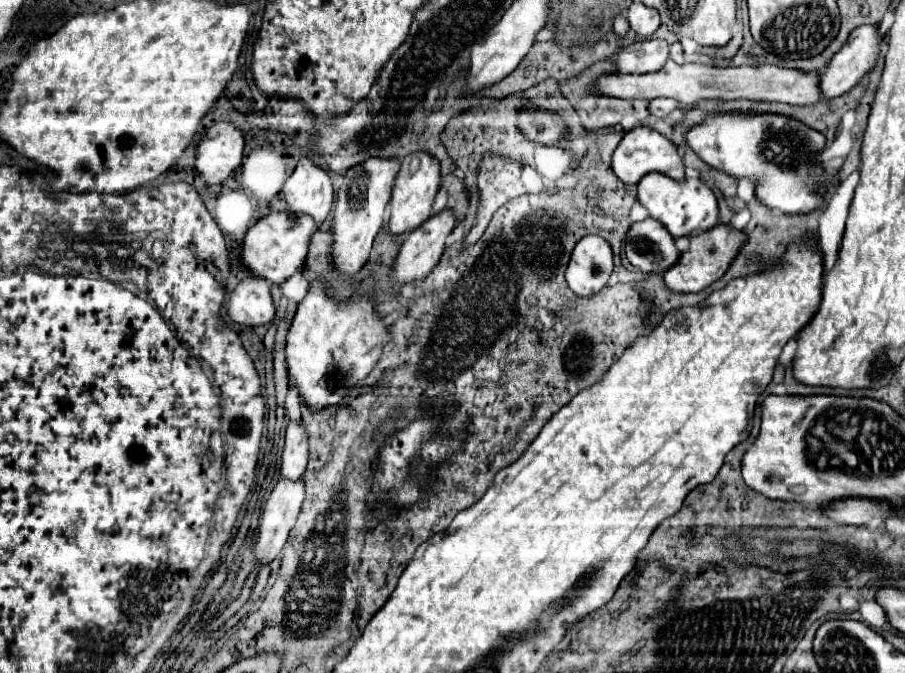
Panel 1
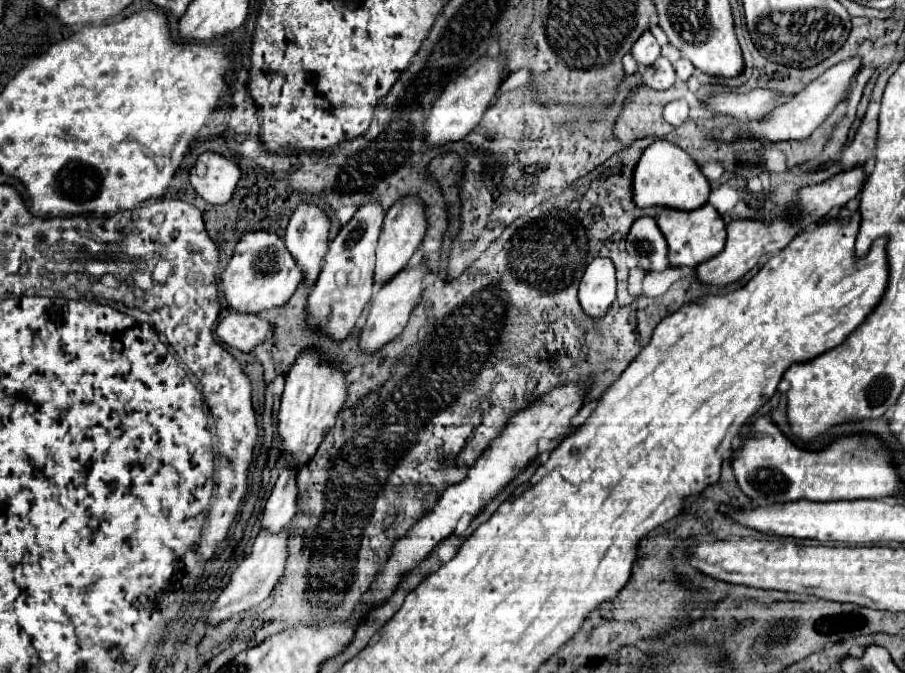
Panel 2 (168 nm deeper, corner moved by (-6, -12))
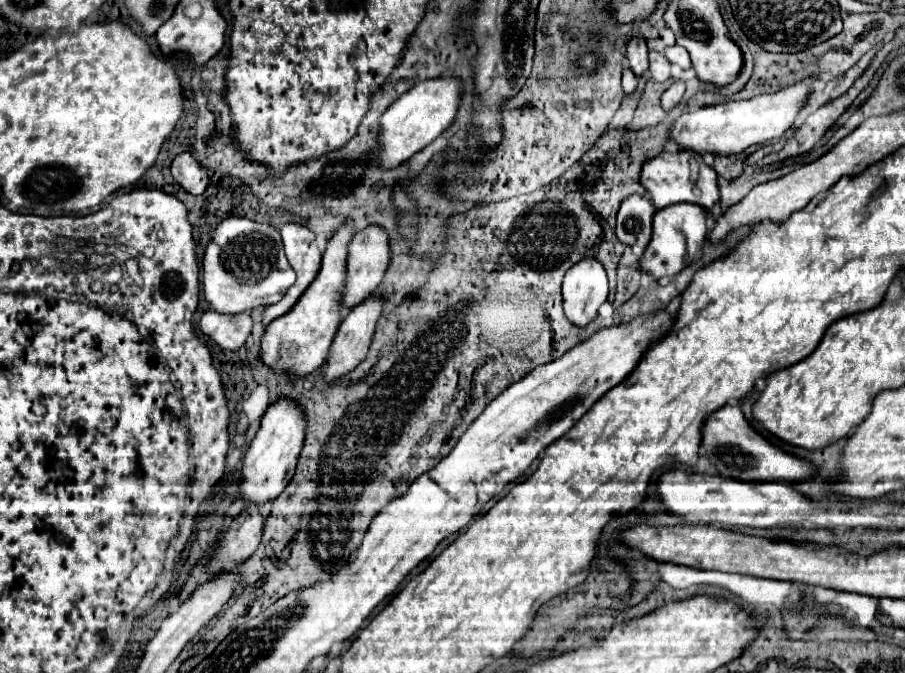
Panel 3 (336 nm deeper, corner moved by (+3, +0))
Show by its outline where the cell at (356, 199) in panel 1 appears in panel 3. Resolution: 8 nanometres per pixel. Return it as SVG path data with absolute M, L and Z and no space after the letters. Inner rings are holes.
M348 221L328 241L322 259L322 269L318 277L312 281L312 285L306 289L304 297L300 297L300 301L292 307L292 313L278 317L276 321L272 321L272 325L266 327L258 353L258 359L266 367L274 369L276 373L288 373L300 379L324 365L328 349L332 345L332 337L336 335L336 329L344 313L340 307L340 289L344 285L344 257L348 257L346 249L352 235L354 235L354 225L352 221Z

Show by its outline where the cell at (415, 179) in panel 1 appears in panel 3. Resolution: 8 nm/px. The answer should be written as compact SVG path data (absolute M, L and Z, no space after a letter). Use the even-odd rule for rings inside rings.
M370 225L368 229L362 229L352 237L346 259L346 283L340 293L344 313L360 305L366 297L370 297L378 289L384 277L384 269L388 269L388 261L390 261L390 245L388 245L388 233L384 233L384 229L376 229L374 225Z

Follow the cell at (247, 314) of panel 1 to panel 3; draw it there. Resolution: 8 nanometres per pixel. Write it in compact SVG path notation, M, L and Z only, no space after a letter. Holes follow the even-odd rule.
M206 311L200 319L200 331L208 335L222 349L238 351L246 343L246 337L252 331L252 317L248 313L228 317Z

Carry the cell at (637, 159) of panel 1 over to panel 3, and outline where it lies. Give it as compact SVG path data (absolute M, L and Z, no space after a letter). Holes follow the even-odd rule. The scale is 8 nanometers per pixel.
M660 153L652 161L646 161L640 183L650 193L650 199L656 209L664 209L674 203L694 203L710 211L714 205L720 203L716 171L708 167L702 157L692 157L692 153ZM692 163L698 163L698 179L692 171Z

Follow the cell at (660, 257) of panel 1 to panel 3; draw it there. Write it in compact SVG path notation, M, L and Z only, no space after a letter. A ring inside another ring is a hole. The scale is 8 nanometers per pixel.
M628 195L616 215L616 235L622 243L646 249L652 235L652 217L656 207L648 195Z

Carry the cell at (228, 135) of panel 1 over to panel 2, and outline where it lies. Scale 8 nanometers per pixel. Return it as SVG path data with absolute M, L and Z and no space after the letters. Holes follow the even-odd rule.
M205 151L191 169L191 185L211 205L223 205L231 199L241 167L221 153Z

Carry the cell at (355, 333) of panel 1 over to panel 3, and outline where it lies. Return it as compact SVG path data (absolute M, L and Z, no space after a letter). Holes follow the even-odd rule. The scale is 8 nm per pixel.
M290 401L272 403L264 413L260 429L256 431L256 437L244 455L242 481L236 497L244 503L242 511L246 511L250 505L270 503L284 491L284 487L294 475L302 445L304 445L304 415L300 415L300 405L290 405Z

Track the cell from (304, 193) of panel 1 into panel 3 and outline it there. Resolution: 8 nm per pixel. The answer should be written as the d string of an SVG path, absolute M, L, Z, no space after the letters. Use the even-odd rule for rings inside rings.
M284 225L280 229L280 233L282 233L288 263L296 271L298 281L292 285L292 289L288 289L288 293L282 297L282 301L264 309L264 313L262 313L264 327L270 325L274 319L286 315L292 309L292 305L296 305L296 301L302 297L302 293L308 289L308 285L316 279L316 275L320 271L320 261L322 261L318 245L316 245L316 235L308 227Z

